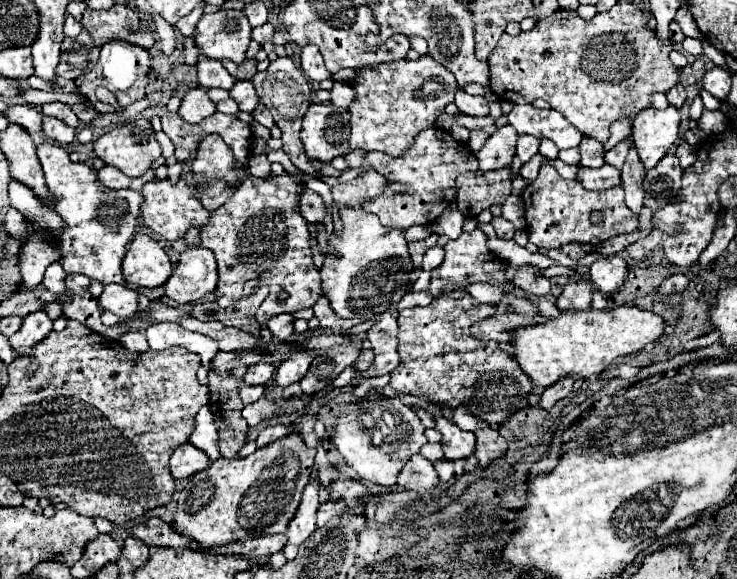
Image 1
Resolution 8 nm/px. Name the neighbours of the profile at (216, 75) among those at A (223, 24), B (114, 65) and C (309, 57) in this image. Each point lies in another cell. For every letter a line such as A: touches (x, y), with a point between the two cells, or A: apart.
A: touches (208, 57)
B: apart
C: apart

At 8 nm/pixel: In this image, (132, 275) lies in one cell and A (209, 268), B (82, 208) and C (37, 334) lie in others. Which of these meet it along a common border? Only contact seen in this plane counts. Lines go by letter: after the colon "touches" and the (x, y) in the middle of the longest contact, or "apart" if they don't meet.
A: touches (169, 276)
B: touches (122, 261)
C: apart

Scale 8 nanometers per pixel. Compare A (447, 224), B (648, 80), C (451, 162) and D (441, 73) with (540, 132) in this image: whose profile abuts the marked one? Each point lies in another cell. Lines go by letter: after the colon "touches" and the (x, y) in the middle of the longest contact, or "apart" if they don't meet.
A: apart
B: touches (568, 120)
C: apart
D: apart

